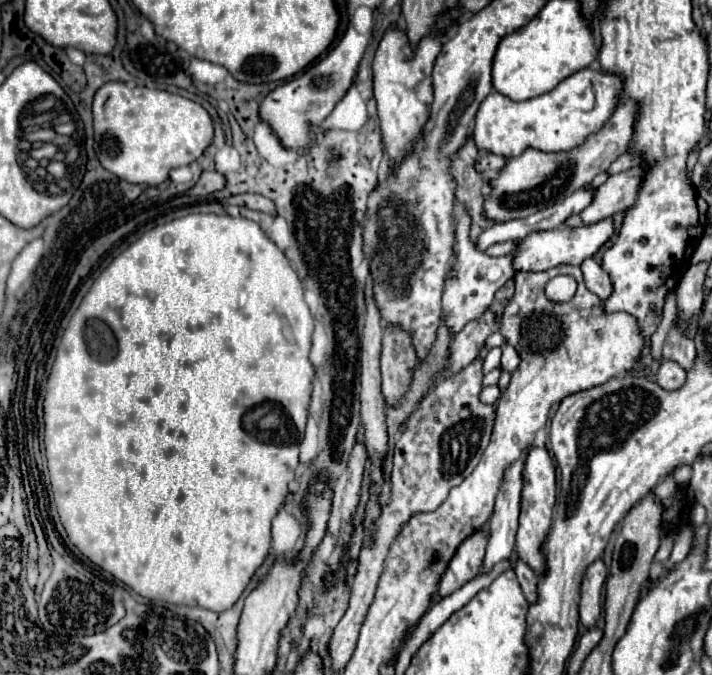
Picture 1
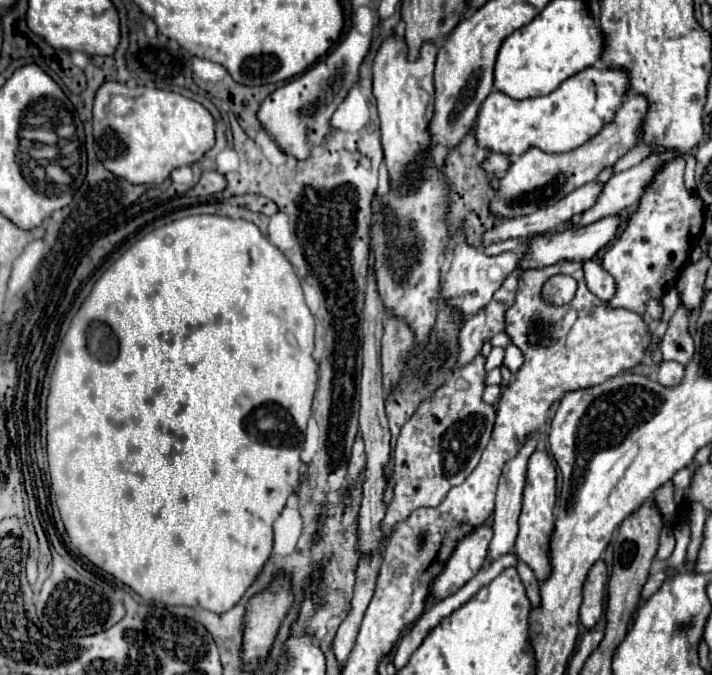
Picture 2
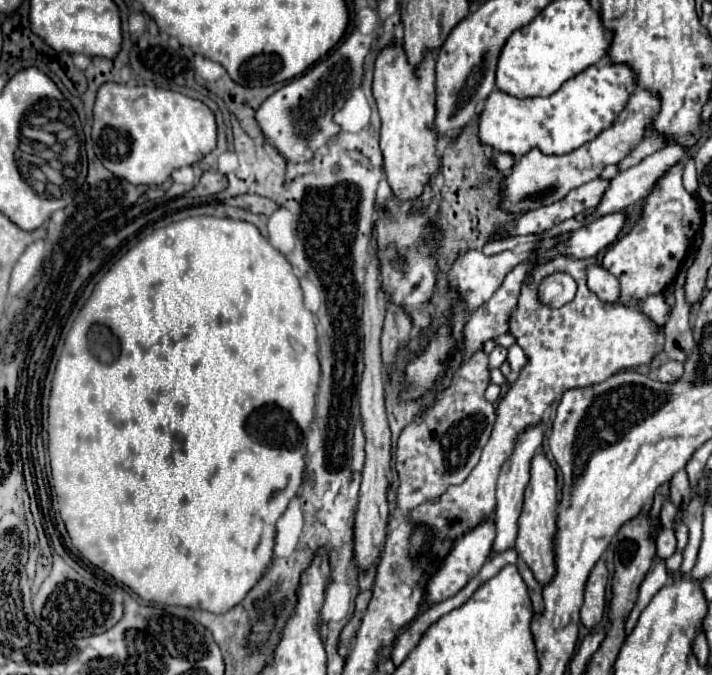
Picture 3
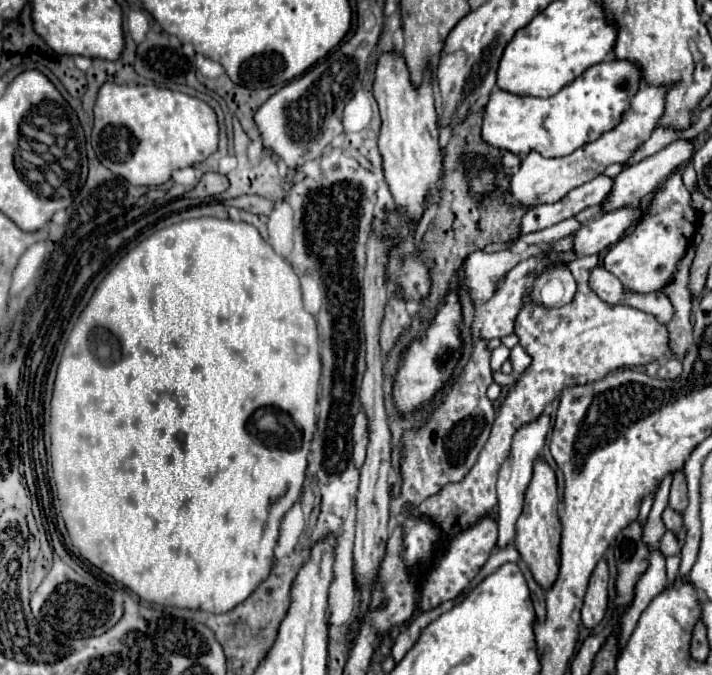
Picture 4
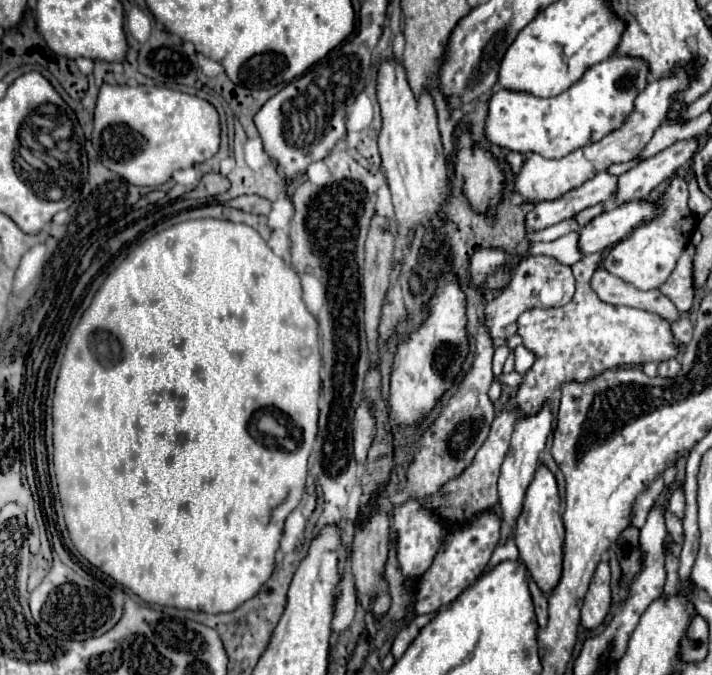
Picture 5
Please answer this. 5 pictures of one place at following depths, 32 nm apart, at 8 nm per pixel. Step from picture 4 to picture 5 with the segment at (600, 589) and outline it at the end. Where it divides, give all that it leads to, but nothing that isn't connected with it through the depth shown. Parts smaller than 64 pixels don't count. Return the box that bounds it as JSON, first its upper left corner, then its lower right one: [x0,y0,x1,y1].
[582,562,610,628]

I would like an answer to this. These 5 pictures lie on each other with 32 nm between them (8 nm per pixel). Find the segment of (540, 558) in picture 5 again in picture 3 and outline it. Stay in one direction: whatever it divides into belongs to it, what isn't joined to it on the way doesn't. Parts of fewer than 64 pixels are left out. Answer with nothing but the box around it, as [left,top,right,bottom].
[514,452,556,584]

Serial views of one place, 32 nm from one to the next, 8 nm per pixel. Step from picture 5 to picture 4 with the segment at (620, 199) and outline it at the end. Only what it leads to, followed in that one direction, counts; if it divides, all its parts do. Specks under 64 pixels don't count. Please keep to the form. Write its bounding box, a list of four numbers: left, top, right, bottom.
[602,140,694,212]

